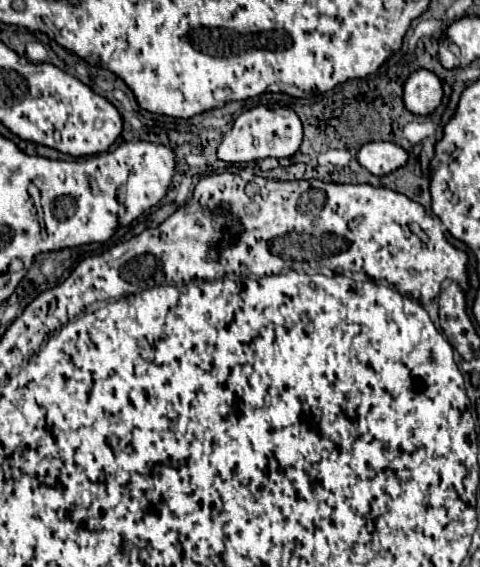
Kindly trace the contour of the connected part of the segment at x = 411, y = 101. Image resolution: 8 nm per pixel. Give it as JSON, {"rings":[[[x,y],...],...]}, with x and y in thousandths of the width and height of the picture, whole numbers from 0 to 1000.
{"rings":[[[894,123],[860,127],[844,145],[844,190],[856,201],[890,205],[902,201],[923,180],[923,152],[919,141]]]}

